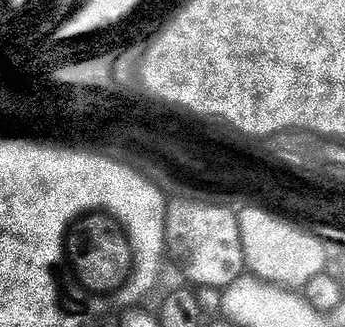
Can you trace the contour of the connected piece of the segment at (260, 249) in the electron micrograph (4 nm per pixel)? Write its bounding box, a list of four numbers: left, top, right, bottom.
[238,206,329,288]

